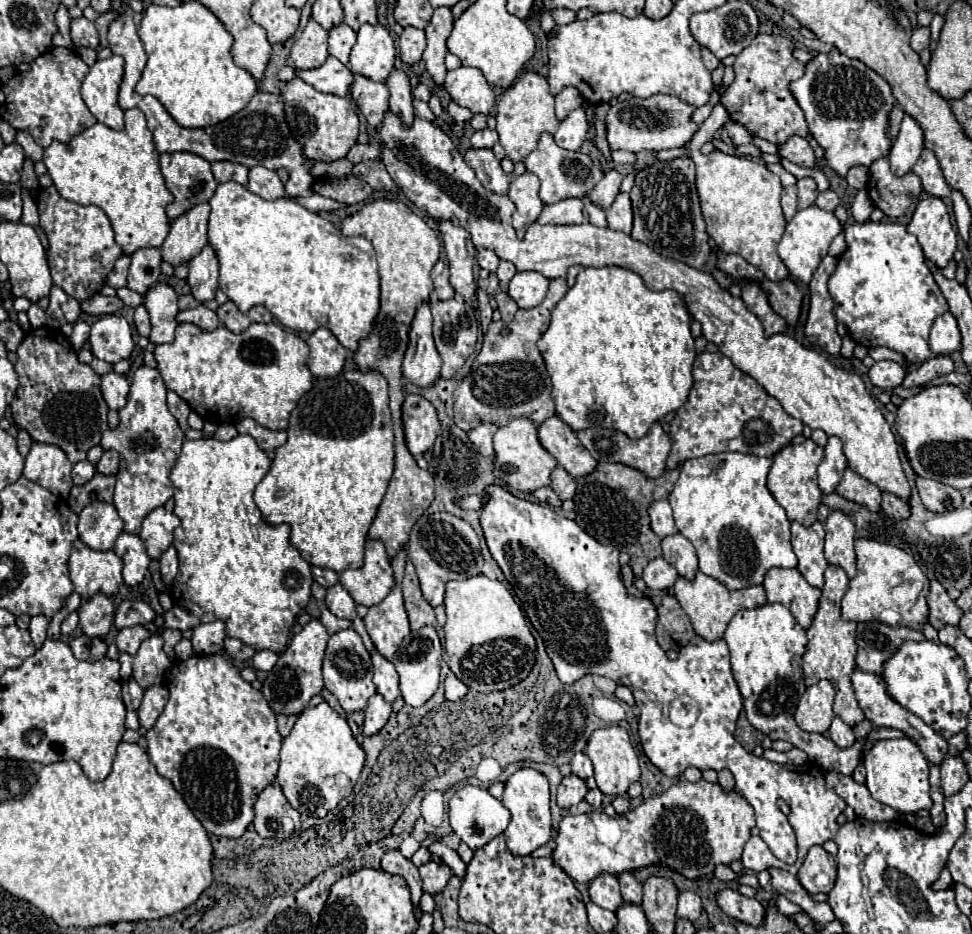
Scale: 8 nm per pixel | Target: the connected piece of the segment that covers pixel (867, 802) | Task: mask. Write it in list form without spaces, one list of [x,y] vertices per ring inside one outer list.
[[[829,771],[825,775],[827,786],[837,791],[848,806],[853,807],[855,815],[865,817],[869,821],[893,821],[897,819],[897,811],[889,809],[887,805],[881,805],[877,799],[871,797],[865,784],[856,783],[852,776],[845,776],[835,771]]]

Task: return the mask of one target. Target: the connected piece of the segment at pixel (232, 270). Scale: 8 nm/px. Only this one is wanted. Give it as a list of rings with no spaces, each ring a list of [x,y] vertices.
[[[235,181],[219,183],[209,205],[207,235],[209,245],[215,249],[219,259],[219,289],[241,313],[247,313],[255,305],[265,305],[287,329],[313,333],[319,327],[327,327],[345,349],[357,349],[357,341],[369,333],[369,325],[373,325],[373,317],[377,317],[379,309],[377,261],[373,245],[365,237],[345,237],[331,221],[307,211],[297,201],[267,201]]]

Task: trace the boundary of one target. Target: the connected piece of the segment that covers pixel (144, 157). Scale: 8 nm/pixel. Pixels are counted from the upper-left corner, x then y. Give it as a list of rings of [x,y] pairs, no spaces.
[[[139,109],[125,111],[123,131],[113,131],[103,123],[95,123],[75,135],[69,145],[53,141],[43,149],[43,163],[63,199],[77,205],[95,205],[105,211],[123,255],[131,255],[131,251],[139,247],[161,247],[169,233],[165,207],[173,201],[173,195],[165,187],[159,169],[159,153],[155,151],[145,115]]]

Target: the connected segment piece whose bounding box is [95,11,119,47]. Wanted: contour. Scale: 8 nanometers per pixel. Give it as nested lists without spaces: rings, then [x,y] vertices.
[[[107,11],[107,13],[103,13],[103,15],[97,17],[95,27],[97,27],[99,37],[101,37],[101,47],[107,47],[107,45],[109,45],[109,43],[107,43],[107,29],[109,29],[109,23],[111,23],[117,15],[119,15],[117,11]]]

